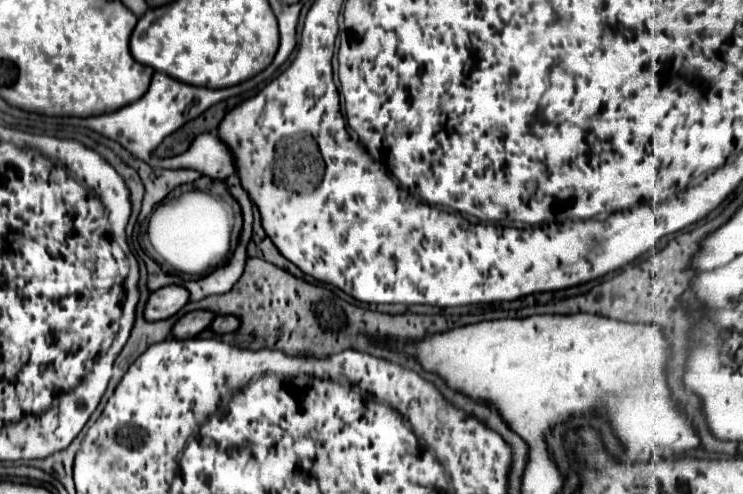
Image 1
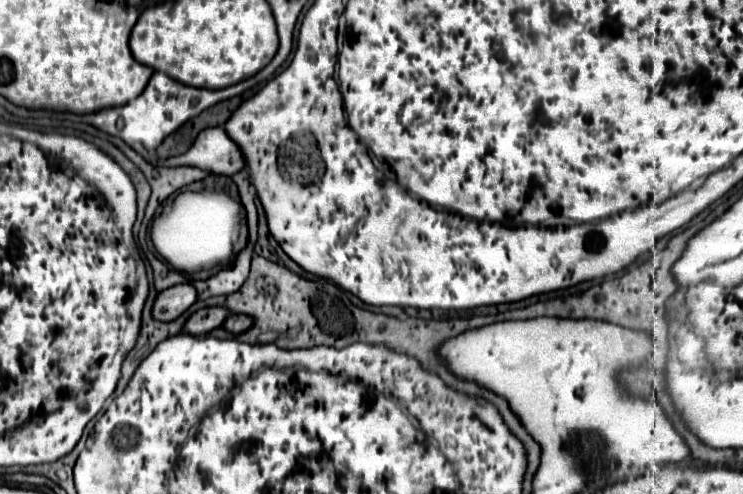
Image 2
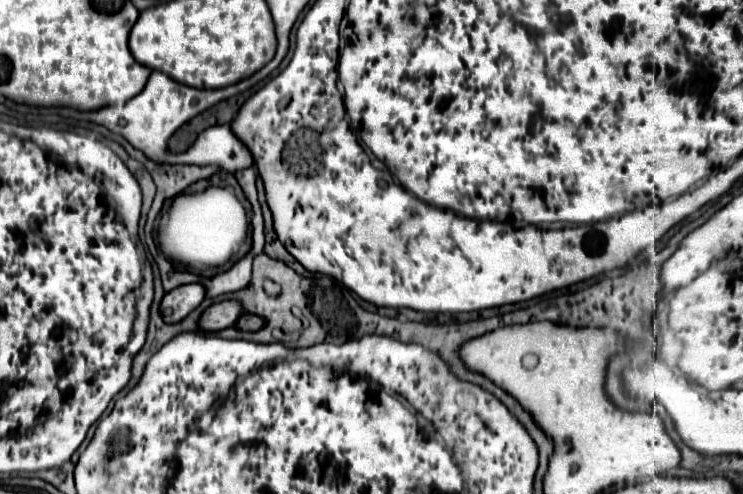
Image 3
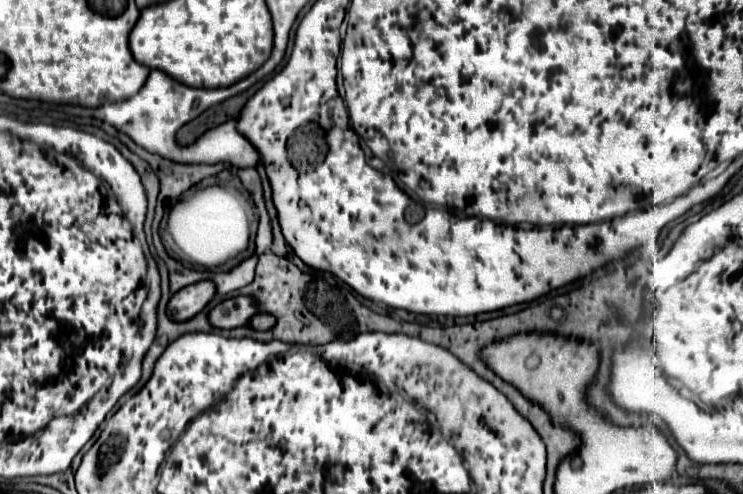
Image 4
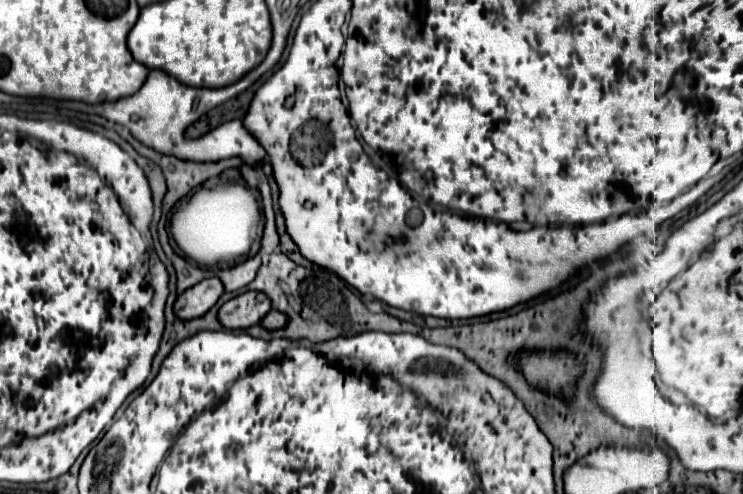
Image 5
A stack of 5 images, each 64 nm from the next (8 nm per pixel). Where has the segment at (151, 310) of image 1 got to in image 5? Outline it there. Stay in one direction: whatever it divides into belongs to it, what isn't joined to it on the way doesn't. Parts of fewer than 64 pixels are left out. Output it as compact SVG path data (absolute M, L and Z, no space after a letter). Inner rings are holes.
M218 278L202 280L202 282L194 284L192 288L184 290L176 298L174 314L180 320L194 320L198 316L204 316L216 304L216 300L222 296L222 292L224 292L224 288Z

